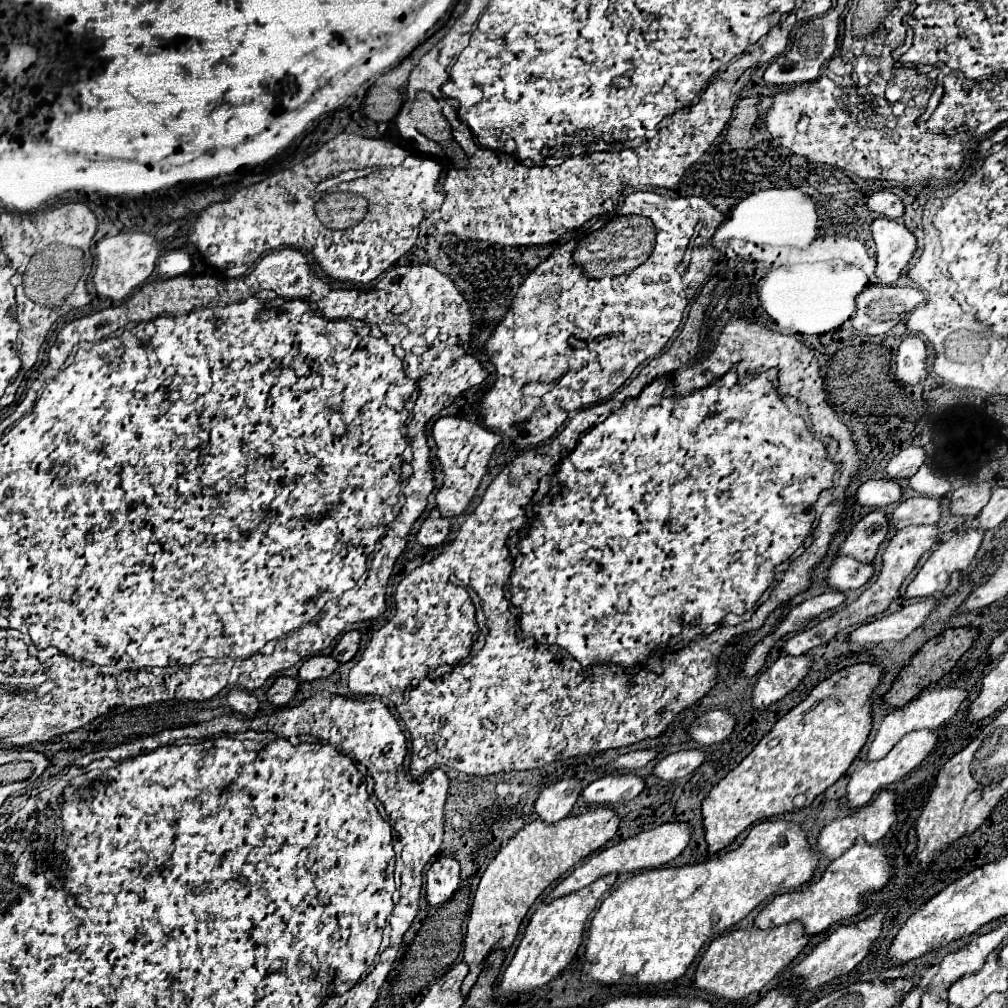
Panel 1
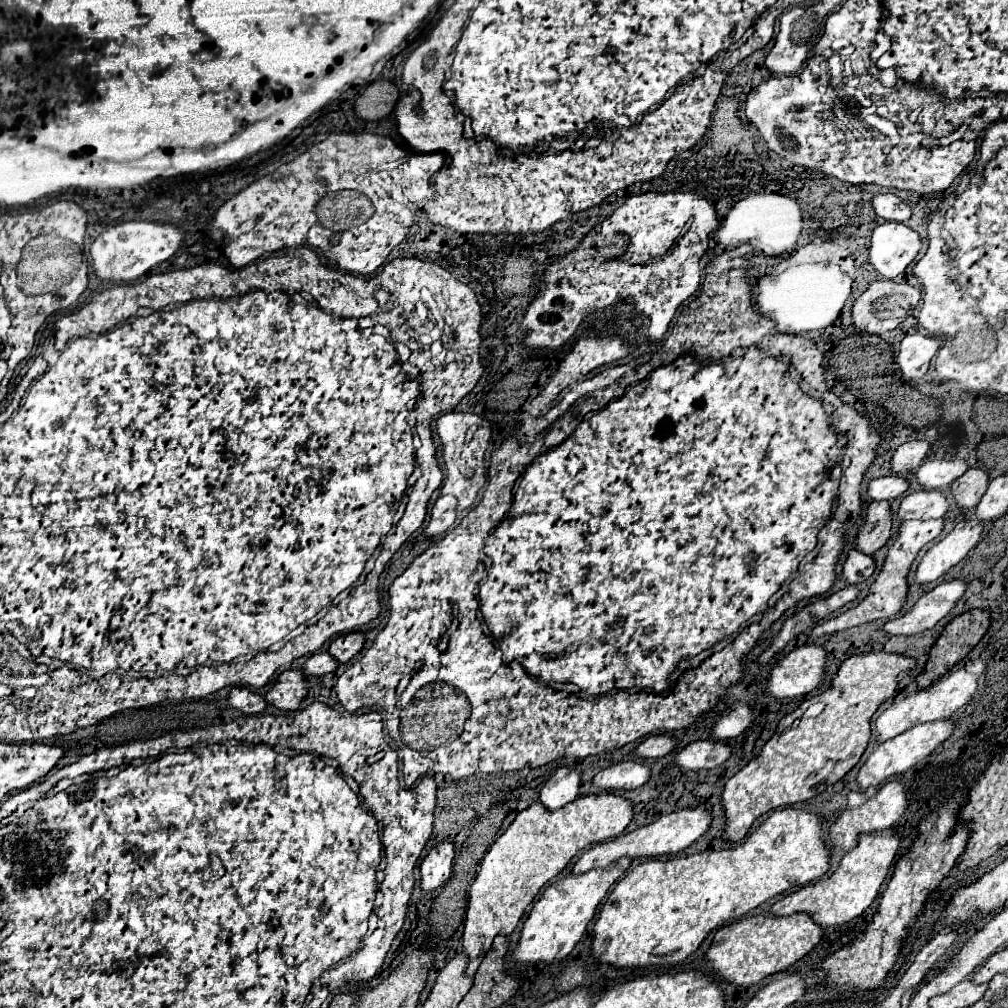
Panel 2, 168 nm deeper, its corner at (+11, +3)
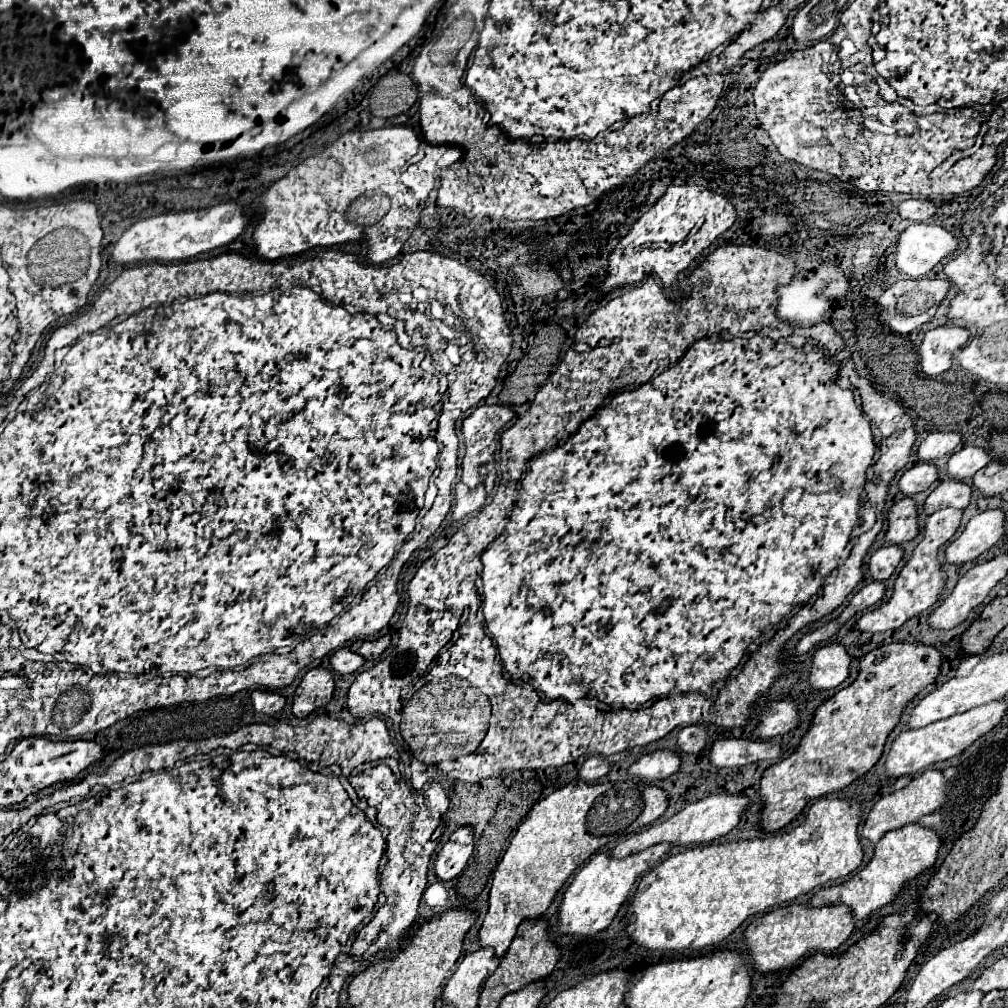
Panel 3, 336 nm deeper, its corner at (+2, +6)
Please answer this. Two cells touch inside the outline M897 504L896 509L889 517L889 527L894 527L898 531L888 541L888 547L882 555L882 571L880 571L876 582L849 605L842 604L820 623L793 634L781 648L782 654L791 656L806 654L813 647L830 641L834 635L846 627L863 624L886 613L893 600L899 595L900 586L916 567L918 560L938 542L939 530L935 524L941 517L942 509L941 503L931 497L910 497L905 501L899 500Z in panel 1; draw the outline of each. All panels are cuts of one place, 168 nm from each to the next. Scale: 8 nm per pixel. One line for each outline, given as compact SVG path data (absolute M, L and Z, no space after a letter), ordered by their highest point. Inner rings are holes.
M910 497L905 501L899 500L897 504L896 509L889 517L889 527L894 527L897 530L909 526L935 525L941 517L941 503L938 500L936 501L936 499L931 499L931 497Z
M935 525L909 526L896 531L896 535L888 541L888 547L886 547L886 551L882 555L882 571L880 571L876 582L849 605L845 606L842 604L841 607L833 610L829 617L826 617L820 623L816 623L813 627L804 628L802 631L793 634L784 643L781 653L791 656L806 654L813 647L830 641L834 635L837 635L846 627L863 624L886 613L893 600L899 595L900 586L906 577L910 575L914 567L916 567L918 560L938 542L938 531Z

